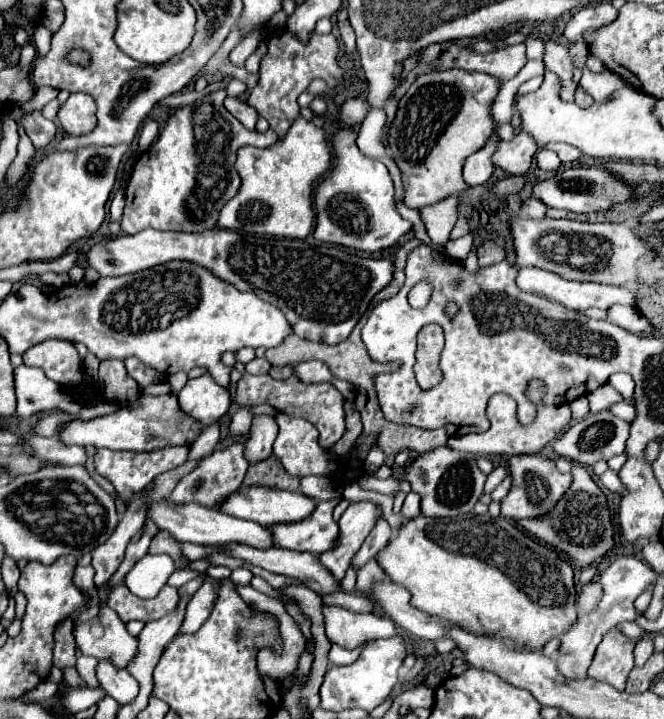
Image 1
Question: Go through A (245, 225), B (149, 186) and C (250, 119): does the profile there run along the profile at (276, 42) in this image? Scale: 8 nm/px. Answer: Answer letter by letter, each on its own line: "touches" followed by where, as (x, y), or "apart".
A: touches (288, 128)
B: touches (274, 132)
C: touches (251, 106)

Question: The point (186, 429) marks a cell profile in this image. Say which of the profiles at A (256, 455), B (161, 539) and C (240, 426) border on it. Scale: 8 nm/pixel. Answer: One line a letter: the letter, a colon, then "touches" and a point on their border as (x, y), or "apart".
A: apart
B: apart
C: apart

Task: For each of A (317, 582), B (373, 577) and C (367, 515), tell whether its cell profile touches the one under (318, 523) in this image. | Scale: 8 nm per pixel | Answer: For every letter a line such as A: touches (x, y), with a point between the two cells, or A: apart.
A: touches (293, 550)
B: apart
C: touches (333, 543)

